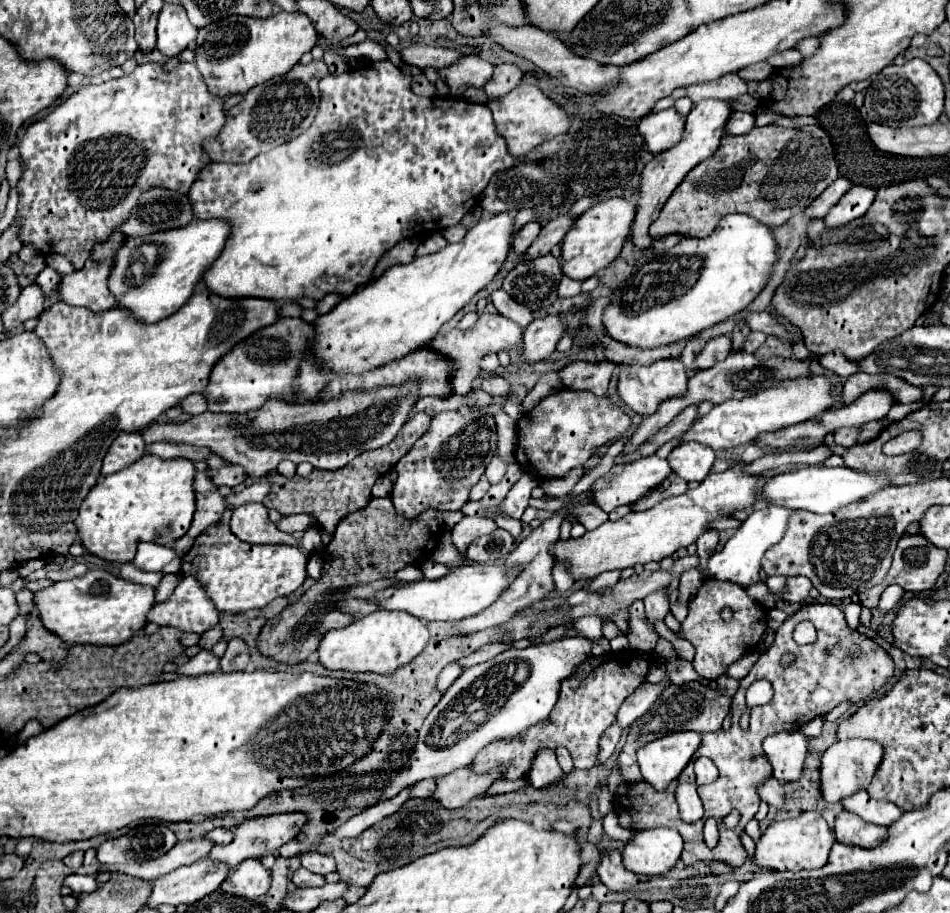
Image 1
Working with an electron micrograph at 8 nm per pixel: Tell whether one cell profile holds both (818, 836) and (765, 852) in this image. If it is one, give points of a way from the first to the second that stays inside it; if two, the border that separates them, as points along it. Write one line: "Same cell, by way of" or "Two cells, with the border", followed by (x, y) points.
Same cell, by way of (811, 839)

